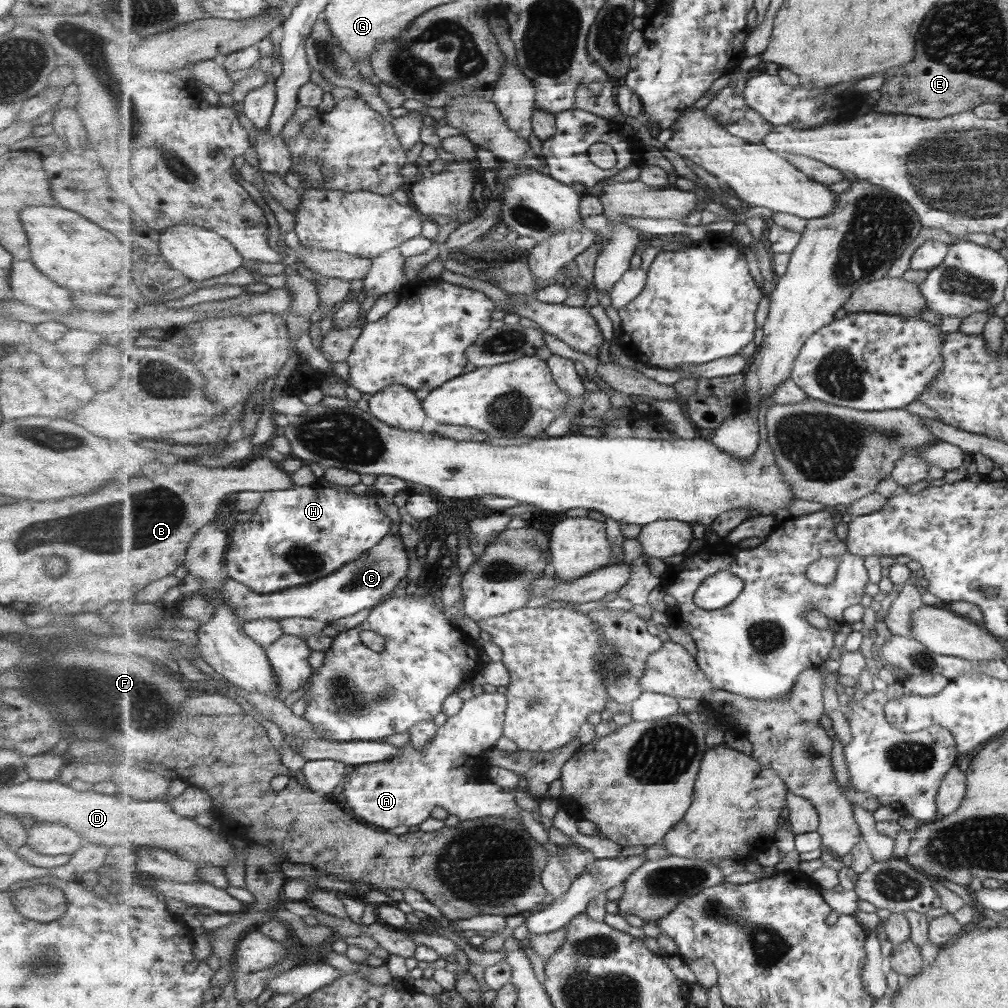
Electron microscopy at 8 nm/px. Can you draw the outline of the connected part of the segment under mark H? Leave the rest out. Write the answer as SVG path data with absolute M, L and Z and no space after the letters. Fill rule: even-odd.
M313 483L264 492L261 506L248 516L234 519L229 531L231 543L225 556L225 570L230 578L260 594L311 585L347 567L347 564L357 561L377 547L391 532L392 522L381 506L377 506L377 498L363 494L361 489L349 487L339 491Z

